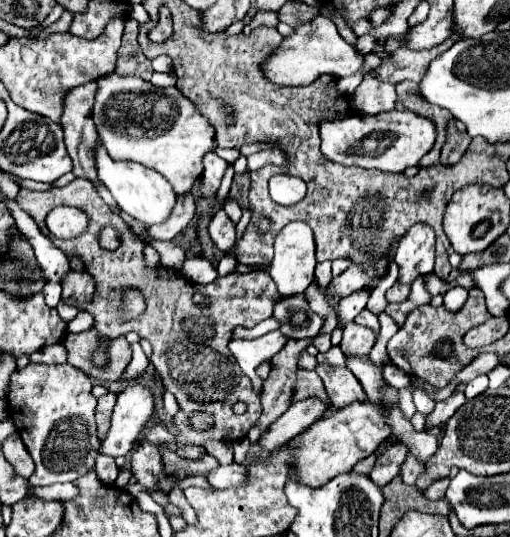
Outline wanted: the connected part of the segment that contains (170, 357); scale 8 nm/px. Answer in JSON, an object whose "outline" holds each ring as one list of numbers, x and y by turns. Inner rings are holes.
{"outline":[[74,179,66,187,48,189,48,191,26,191,20,189,16,203,20,209,24,209,40,227,40,231,70,257,82,259,86,271,96,279,96,295,94,301,88,305,80,305,72,299,66,299,68,305,74,305,82,311,88,311,94,315,94,329,114,339,118,335,126,335,128,331,136,331,138,335,146,337,152,345,152,365,162,377,162,385,176,397,178,401,178,413,172,417,172,425,176,427,176,441,178,445,194,443,202,445,206,441,224,441,224,443,236,443,242,441,248,433,248,429,258,421,260,417,260,399,256,397,250,379,244,375,244,371,238,367,236,359,228,351,228,343,232,339,232,329,238,325,254,327,256,323,272,317,272,305,278,299,276,283,262,273,230,273,226,277,220,277,208,285,200,285,200,293,206,297,208,305,198,307,192,303,192,291,194,285,180,273,164,267,148,267,142,259,144,245,136,241,130,233,130,227,110,211,110,207,100,199,98,191,88,179],[54,205,72,205,88,213,90,225,88,229,76,237,76,239,60,240,54,237,46,227,46,215],[102,227,114,227,120,235,120,247,114,251,108,251,100,247,100,229],[124,285,138,285,138,289,144,293,146,311,132,319,122,321,122,305,120,305,120,293,124,293],[244,401,248,405,246,413,236,415,232,411,232,405],[192,411,208,411,214,415,214,429,210,433,196,433,188,427,186,419]]}

